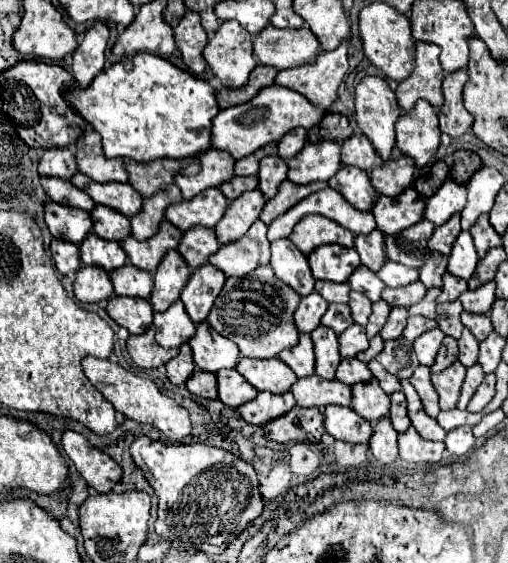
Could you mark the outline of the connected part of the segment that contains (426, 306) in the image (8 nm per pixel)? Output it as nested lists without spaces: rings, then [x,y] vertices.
[[[427,289],[427,295],[417,305],[411,305],[407,309],[409,315],[423,315],[423,317],[435,319],[435,299],[439,293],[441,293],[441,289]]]

